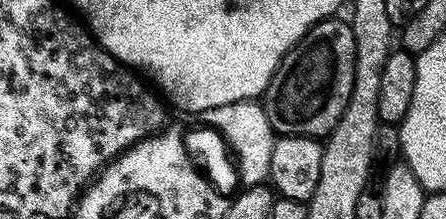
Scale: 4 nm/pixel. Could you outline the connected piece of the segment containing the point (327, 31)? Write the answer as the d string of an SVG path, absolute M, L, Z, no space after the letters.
M340 18L321 20L319 24L308 29L308 33L300 39L288 52L287 59L296 64L281 62L276 67L272 81L262 93L262 105L268 116L269 126L273 132L282 136L315 136L327 137L336 127L338 118L342 118L342 110L346 110L346 102L350 102L350 90L354 90L354 66L356 51L354 50L354 34L351 23L344 24Z

